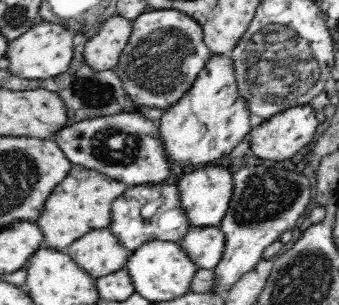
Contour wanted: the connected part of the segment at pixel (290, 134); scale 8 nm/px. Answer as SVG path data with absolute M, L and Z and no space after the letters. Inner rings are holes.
M301 104L276 113L270 119L265 120L261 125L255 127L247 139L256 160L272 160L278 164L285 164L300 149L304 149L306 145L310 145L314 141L320 127L321 124L318 123L314 107L309 104Z

